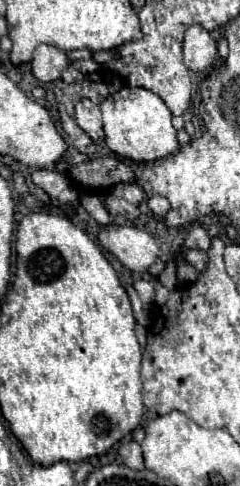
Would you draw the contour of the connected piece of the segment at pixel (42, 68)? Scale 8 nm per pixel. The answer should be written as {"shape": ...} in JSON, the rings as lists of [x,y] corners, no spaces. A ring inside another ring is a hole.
{"shape":[[[39,45],[31,61],[33,75],[39,81],[57,81],[61,73],[67,69],[67,65],[69,65],[67,53],[53,45]]]}

